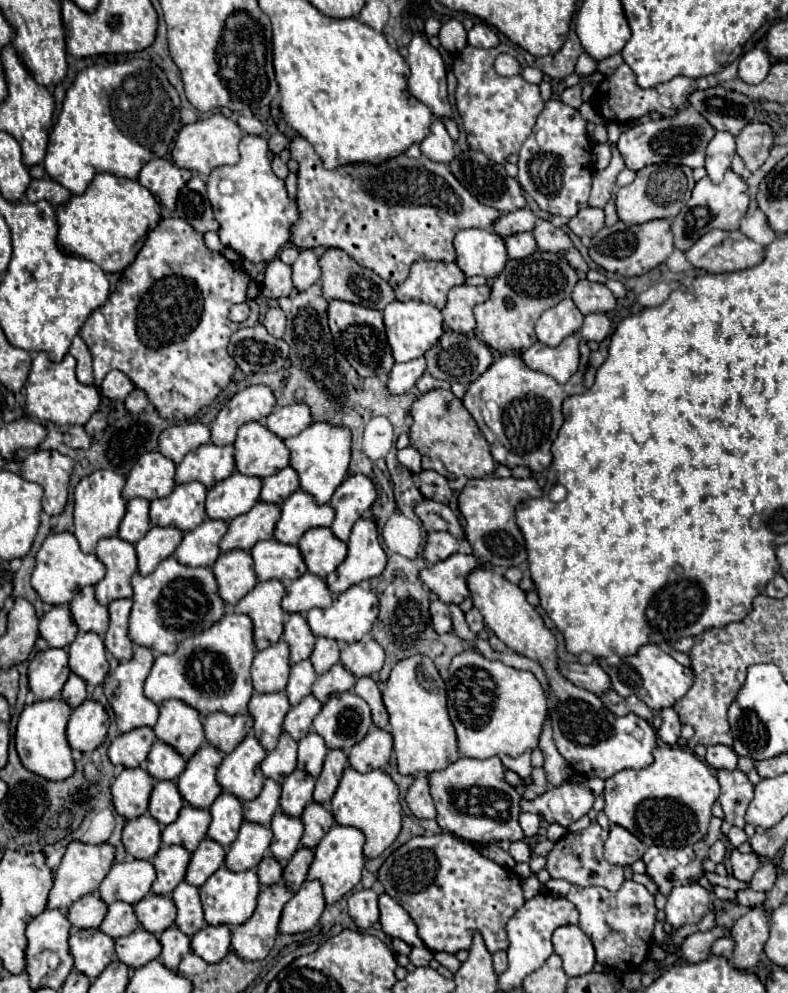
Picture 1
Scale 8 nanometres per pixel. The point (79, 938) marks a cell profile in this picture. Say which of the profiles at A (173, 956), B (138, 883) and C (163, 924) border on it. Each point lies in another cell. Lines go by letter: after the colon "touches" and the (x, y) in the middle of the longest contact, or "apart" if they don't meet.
A: apart
B: apart
C: apart

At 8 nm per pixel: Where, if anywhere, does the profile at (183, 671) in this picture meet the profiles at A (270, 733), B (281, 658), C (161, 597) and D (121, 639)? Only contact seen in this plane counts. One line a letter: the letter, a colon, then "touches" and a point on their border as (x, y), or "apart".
A: touches (248, 701)
B: touches (250, 672)
C: touches (192, 635)
D: apart

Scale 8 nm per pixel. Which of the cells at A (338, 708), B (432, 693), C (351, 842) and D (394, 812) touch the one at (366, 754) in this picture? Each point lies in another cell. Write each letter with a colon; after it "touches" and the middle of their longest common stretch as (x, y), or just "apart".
A: touches (359, 741)
B: touches (392, 740)
C: apart
D: touches (366, 771)

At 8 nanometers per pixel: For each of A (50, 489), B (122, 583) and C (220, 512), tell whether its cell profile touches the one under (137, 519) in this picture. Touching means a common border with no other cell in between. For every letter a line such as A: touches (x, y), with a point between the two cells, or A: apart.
A: apart
B: touches (125, 540)
C: apart

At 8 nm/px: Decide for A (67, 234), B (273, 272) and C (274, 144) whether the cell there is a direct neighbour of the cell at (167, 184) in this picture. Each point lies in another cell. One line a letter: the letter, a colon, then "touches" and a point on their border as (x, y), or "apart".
A: touches (149, 191)
B: apart
C: apart

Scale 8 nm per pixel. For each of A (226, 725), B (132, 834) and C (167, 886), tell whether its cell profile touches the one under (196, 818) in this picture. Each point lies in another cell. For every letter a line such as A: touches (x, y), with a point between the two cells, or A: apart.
A: apart
B: touches (160, 836)
C: touches (178, 845)

